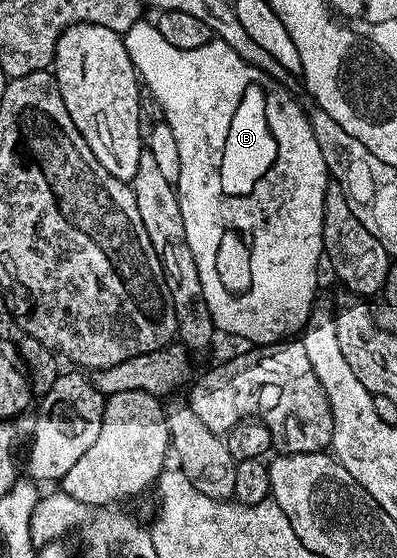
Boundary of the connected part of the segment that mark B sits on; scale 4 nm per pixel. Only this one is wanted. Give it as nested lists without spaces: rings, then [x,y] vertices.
[[[142,18],[142,19],[140,19],[140,20],[139,20],[139,22],[138,22],[138,23],[137,23],[137,24],[135,24],[135,25],[134,25],[134,26],[130,26],[130,30],[129,30],[129,31],[128,31],[128,32],[126,32],[126,33],[123,33],[123,37],[124,37],[124,45],[125,45],[125,46],[126,46],[126,54],[130,54],[130,62],[131,62],[131,63],[132,63],[132,64],[133,64],[133,66],[134,66],[134,67],[136,67],[136,74],[137,74],[137,77],[139,77],[139,79],[140,79],[140,80],[141,80],[141,81],[142,81],[142,84],[143,84],[143,87],[144,87],[144,88],[145,88],[145,89],[147,89],[147,91],[148,91],[148,88],[149,88],[149,90],[150,90],[150,91],[152,91],[152,96],[153,96],[153,98],[154,98],[154,99],[156,99],[156,104],[157,104],[157,106],[158,106],[158,107],[160,107],[160,108],[161,108],[161,110],[162,110],[162,111],[164,111],[164,116],[162,116],[162,120],[163,120],[163,123],[165,123],[165,124],[168,124],[168,125],[169,125],[169,126],[170,126],[170,130],[174,130],[174,138],[175,138],[175,139],[176,139],[176,140],[177,140],[177,142],[178,142],[178,166],[179,166],[179,167],[180,167],[180,169],[179,169],[179,170],[178,170],[178,182],[177,182],[177,183],[176,183],[176,185],[175,185],[175,186],[174,186],[174,187],[175,187],[175,190],[176,190],[176,197],[177,197],[177,198],[178,198],[178,206],[179,206],[179,207],[180,207],[180,209],[181,209],[181,210],[182,210],[182,222],[183,222],[183,223],[184,223],[184,224],[185,224],[185,226],[186,226],[186,242],[190,242],[190,254],[194,254],[194,262],[195,262],[195,263],[196,263],[196,265],[197,265],[197,266],[198,266],[198,278],[199,278],[199,279],[200,279],[200,281],[201,281],[201,282],[202,282],[202,294],[206,294],[206,306],[207,306],[207,307],[208,307],[208,309],[209,309],[209,310],[210,310],[210,314],[211,314],[211,315],[212,315],[212,322],[213,322],[213,325],[215,325],[215,327],[216,327],[216,328],[217,328],[217,329],[219,329],[219,331],[220,331],[220,328],[221,328],[221,330],[222,330],[222,331],[224,331],[224,332],[229,332],[229,334],[230,334],[230,335],[232,335],[232,336],[241,336],[241,338],[242,338],[242,339],[244,339],[244,340],[252,340],[252,341],[248,341],[248,342],[251,342],[251,343],[252,343],[252,344],[253,344],[253,345],[256,345],[256,346],[259,346],[259,345],[262,345],[262,344],[274,344],[274,343],[277,343],[277,342],[280,342],[280,341],[283,341],[283,340],[284,340],[284,339],[285,339],[285,338],[288,338],[288,337],[291,337],[291,336],[292,336],[292,335],[293,335],[293,334],[296,334],[296,333],[299,333],[299,332],[300,332],[300,331],[301,331],[301,329],[303,329],[303,326],[304,326],[304,323],[305,323],[305,322],[307,322],[307,320],[308,320],[308,315],[309,315],[309,314],[310,314],[310,313],[312,313],[312,310],[313,310],[313,307],[314,307],[314,305],[315,305],[315,304],[316,304],[316,303],[317,303],[317,300],[318,300],[318,297],[316,297],[316,271],[318,271],[318,270],[319,270],[319,268],[320,268],[320,260],[321,260],[321,264],[322,264],[322,257],[323,257],[323,256],[324,256],[324,199],[325,199],[325,198],[326,198],[326,190],[327,190],[327,189],[328,189],[328,185],[329,185],[329,183],[330,183],[330,177],[329,177],[329,174],[328,174],[328,167],[327,167],[327,166],[326,166],[326,158],[322,158],[322,149],[321,149],[321,148],[320,148],[320,147],[319,147],[319,146],[318,146],[318,141],[317,141],[317,140],[315,140],[315,139],[314,139],[314,130],[313,130],[313,129],[312,129],[312,127],[311,127],[311,126],[310,126],[310,122],[309,122],[309,121],[308,121],[308,112],[307,112],[307,111],[305,111],[305,109],[303,109],[303,110],[302,110],[302,109],[300,109],[300,104],[299,104],[299,102],[298,102],[298,101],[296,101],[296,100],[295,100],[295,98],[294,98],[294,97],[292,97],[292,95],[293,95],[293,93],[292,93],[292,92],[291,92],[291,91],[289,91],[289,89],[286,89],[286,88],[283,88],[283,87],[282,87],[282,86],[281,86],[281,85],[280,85],[280,84],[279,84],[279,83],[278,83],[278,82],[277,82],[277,80],[273,80],[273,79],[272,79],[272,77],[271,77],[271,76],[267,76],[267,75],[266,75],[266,73],[264,73],[264,71],[262,71],[262,70],[261,70],[261,68],[255,68],[255,67],[254,67],[254,65],[253,65],[253,64],[251,64],[251,63],[250,63],[250,62],[246,62],[246,61],[245,61],[245,60],[244,60],[244,59],[243,59],[243,58],[242,58],[242,57],[241,57],[241,56],[240,56],[240,55],[239,55],[239,54],[238,54],[238,53],[236,53],[236,52],[235,52],[235,51],[234,51],[234,50],[230,50],[230,46],[226,46],[226,42],[222,42],[222,41],[221,41],[221,40],[218,40],[218,39],[215,39],[215,38],[213,38],[213,40],[212,40],[212,41],[211,41],[211,42],[210,42],[210,43],[209,43],[209,44],[207,44],[207,45],[206,45],[206,46],[198,46],[198,47],[197,47],[197,48],[195,48],[195,49],[194,49],[194,50],[178,50],[178,46],[170,46],[170,42],[166,42],[166,38],[162,38],[162,34],[158,34],[158,30],[157,30],[157,29],[156,29],[156,25],[155,25],[155,23],[152,23],[152,22],[149,22],[149,21],[148,21],[148,24],[147,24],[147,19],[144,19],[144,18]]]

